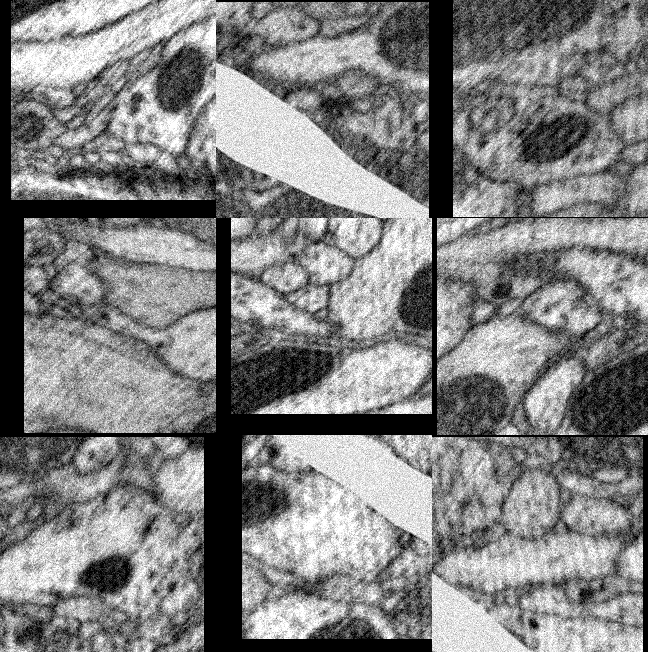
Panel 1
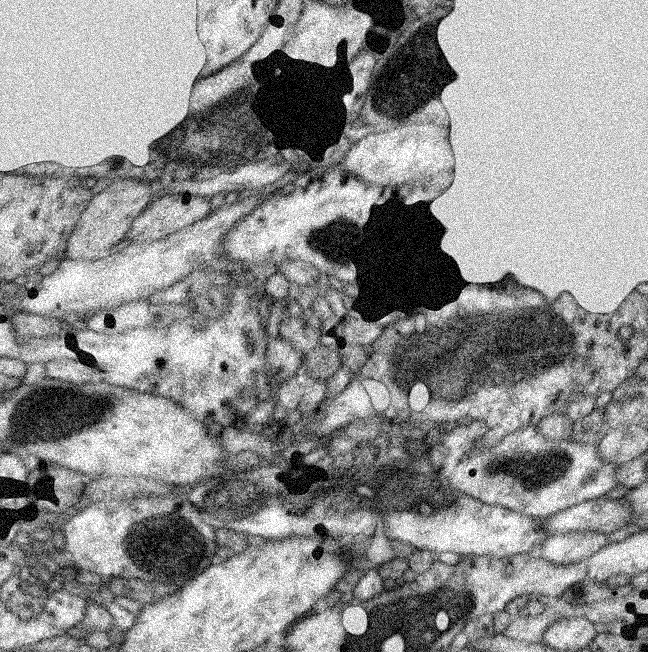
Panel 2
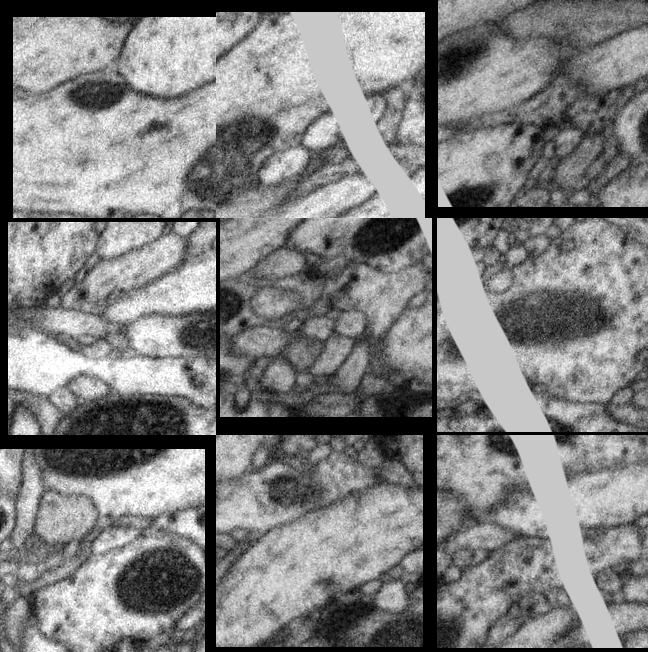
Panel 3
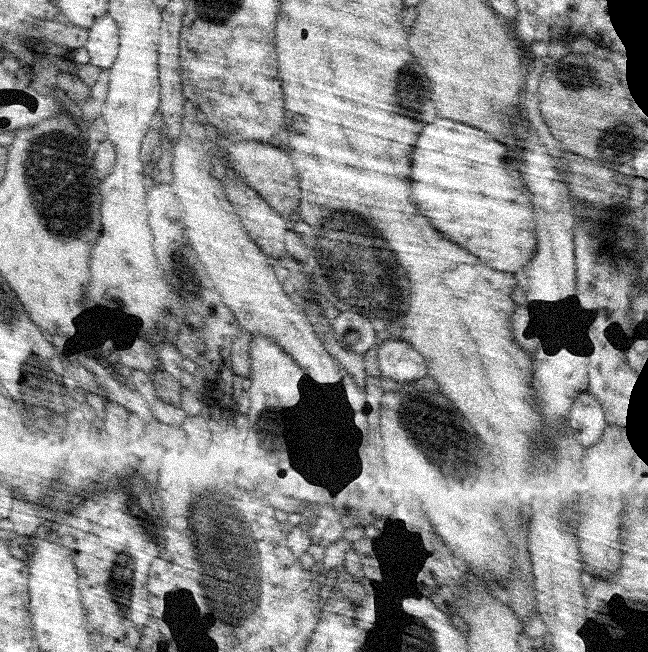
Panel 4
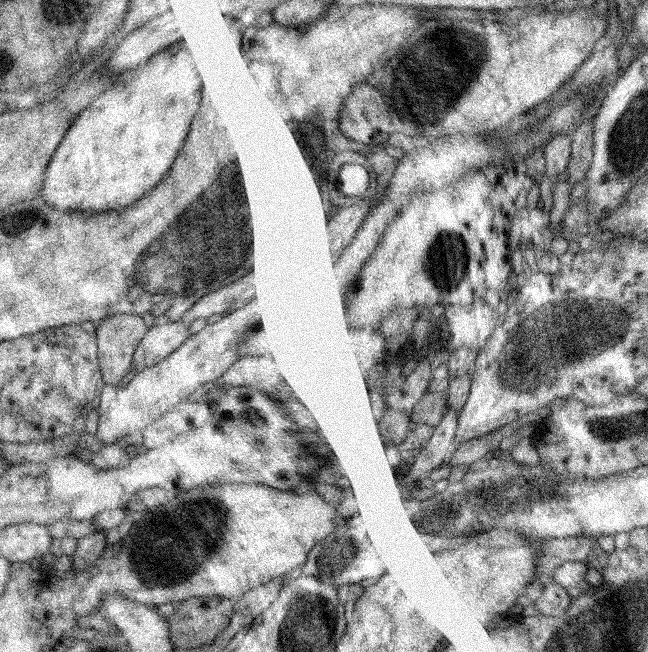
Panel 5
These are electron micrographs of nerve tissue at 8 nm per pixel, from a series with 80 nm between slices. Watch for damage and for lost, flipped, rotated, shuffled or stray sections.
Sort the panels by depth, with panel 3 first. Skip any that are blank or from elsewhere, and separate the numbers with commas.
3, 4, 5, 2, 1

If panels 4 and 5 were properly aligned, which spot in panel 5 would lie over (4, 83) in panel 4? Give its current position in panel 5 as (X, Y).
(88, 634)

